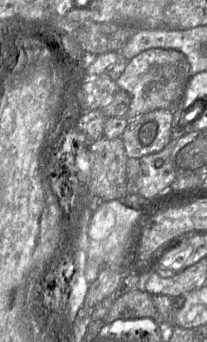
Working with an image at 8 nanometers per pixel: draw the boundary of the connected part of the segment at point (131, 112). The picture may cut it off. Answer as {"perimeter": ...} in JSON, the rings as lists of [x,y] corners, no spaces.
{"perimeter":[[[151,48],[142,51],[134,58],[128,61],[122,75],[116,80],[120,90],[127,92],[131,98],[126,119],[132,120],[139,115],[157,110],[167,109],[171,112],[176,111],[180,107],[186,87],[190,80],[190,64],[187,57],[180,51],[175,49]]]}

